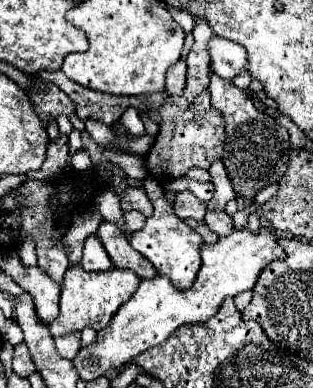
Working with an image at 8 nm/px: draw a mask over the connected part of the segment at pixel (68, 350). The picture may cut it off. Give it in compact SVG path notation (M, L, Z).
M72 332L72 334L68 334L68 336L56 338L56 350L58 350L58 354L60 354L62 358L74 360L74 356L76 356L78 350L80 350L80 334Z

